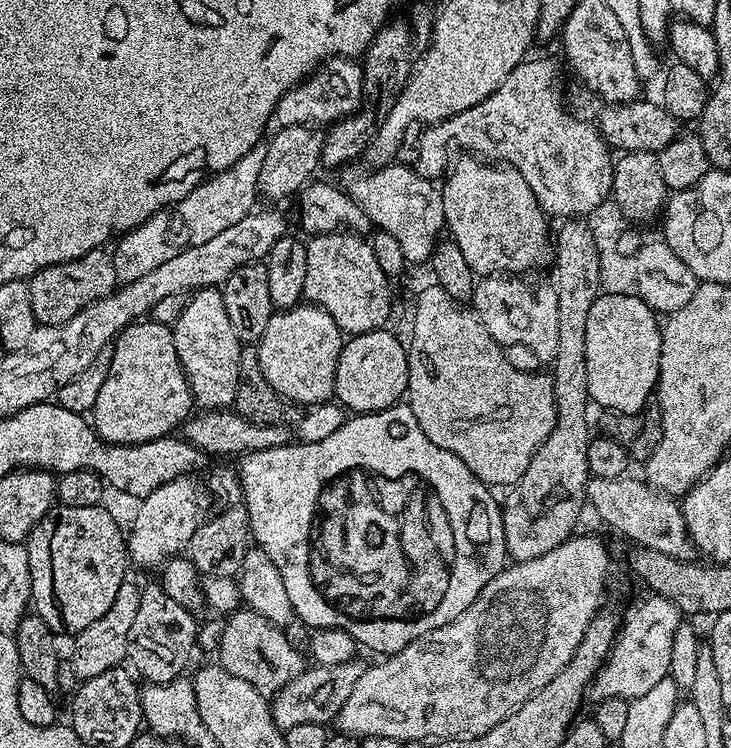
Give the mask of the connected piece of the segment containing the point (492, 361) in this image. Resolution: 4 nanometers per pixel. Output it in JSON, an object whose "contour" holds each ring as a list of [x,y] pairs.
{"contour":[[[434,282],[429,283],[429,288],[422,289],[416,296],[416,313],[412,316],[412,341],[407,341],[406,351],[408,353],[406,403],[414,414],[416,426],[422,430],[422,434],[426,438],[430,438],[430,442],[434,442],[434,446],[442,446],[458,458],[462,458],[462,462],[466,462],[466,466],[470,466],[472,473],[483,484],[489,486],[516,484],[522,478],[522,474],[526,474],[526,466],[530,466],[530,460],[538,450],[538,446],[542,446],[542,442],[546,442],[550,430],[554,430],[556,425],[556,403],[554,402],[554,386],[551,375],[545,374],[543,371],[523,372],[518,370],[506,359],[504,349],[497,346],[494,338],[490,338],[486,326],[482,326],[482,322],[471,307],[465,306],[461,301],[452,300],[450,294],[446,294],[446,290],[442,290]]]}

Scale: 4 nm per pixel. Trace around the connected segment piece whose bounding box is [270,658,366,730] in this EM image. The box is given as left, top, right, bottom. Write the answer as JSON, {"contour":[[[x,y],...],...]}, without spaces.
{"contour":[[[360,658],[342,662],[338,666],[316,664],[305,667],[298,678],[282,686],[282,690],[278,690],[275,696],[271,697],[270,707],[274,722],[282,730],[290,726],[302,726],[302,722],[331,725],[338,710],[342,710],[346,698],[350,698],[350,690],[354,690],[358,678],[362,678],[365,667],[365,661],[360,661]]]}

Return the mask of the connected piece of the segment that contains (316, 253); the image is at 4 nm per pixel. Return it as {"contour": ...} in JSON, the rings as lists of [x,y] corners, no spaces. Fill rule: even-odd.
{"contour":[[[348,230],[324,232],[321,236],[312,236],[307,241],[306,250],[306,286],[304,300],[326,310],[330,318],[340,327],[341,333],[360,336],[363,332],[375,332],[383,329],[392,312],[392,292],[388,289],[390,278],[382,274],[382,269],[374,258],[374,250],[367,239]]]}

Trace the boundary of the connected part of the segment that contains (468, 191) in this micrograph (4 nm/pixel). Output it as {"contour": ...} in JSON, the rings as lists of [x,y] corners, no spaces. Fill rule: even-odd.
{"contour":[[[480,158],[460,159],[464,160],[457,162],[456,169],[454,164],[443,181],[442,206],[450,238],[458,246],[458,250],[462,250],[470,270],[475,272],[477,277],[483,278],[501,274],[532,274],[528,272],[534,271],[535,268],[547,269],[554,260],[554,240],[550,232],[548,236],[549,221],[546,219],[546,213],[534,198],[534,190],[530,190],[526,178],[522,178],[518,170],[497,166]]]}

